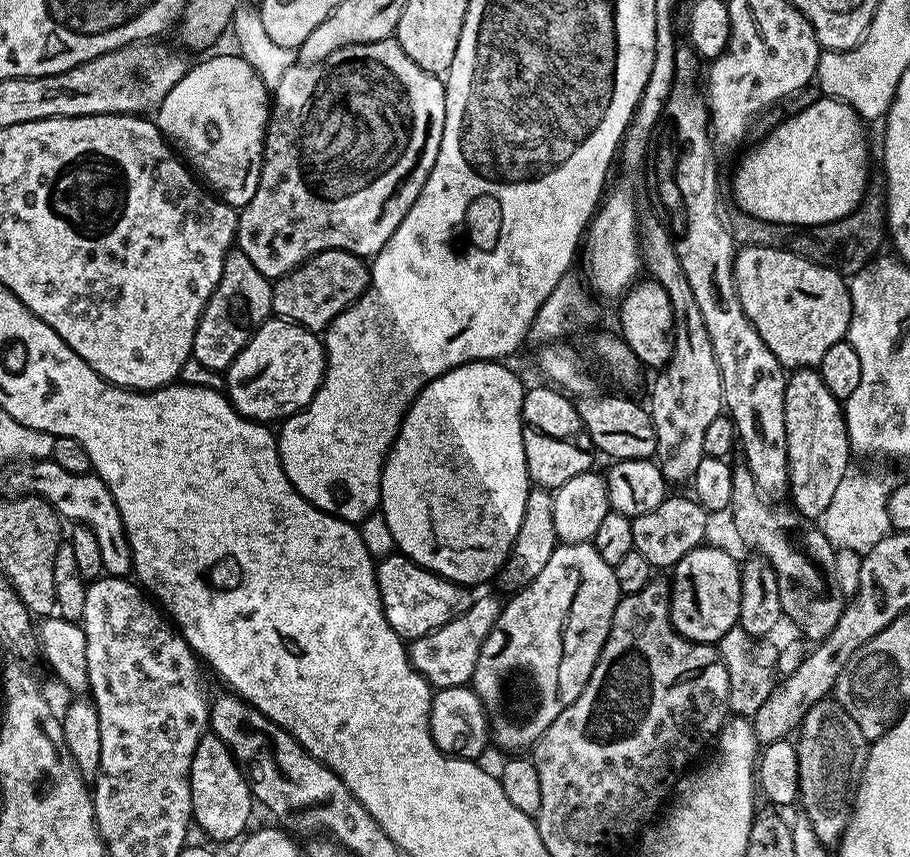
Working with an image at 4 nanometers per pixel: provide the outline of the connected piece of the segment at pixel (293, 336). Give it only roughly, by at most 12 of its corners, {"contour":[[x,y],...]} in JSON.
{"contour":[[269,318],[230,362],[228,401],[283,422],[324,377],[324,342]]}

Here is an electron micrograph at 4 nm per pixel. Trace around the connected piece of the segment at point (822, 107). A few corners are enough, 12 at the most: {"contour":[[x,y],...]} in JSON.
{"contour":[[818,98],[740,160],[739,211],[823,226],[869,191],[868,136]]}

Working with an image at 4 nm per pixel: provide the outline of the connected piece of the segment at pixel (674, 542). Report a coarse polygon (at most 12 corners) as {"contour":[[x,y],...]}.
{"contour":[[669,495],[632,517],[634,550],[672,570],[705,543],[709,513]]}

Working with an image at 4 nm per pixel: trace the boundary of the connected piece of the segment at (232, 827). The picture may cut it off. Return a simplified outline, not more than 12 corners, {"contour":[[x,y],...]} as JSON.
{"contour":[[205,734],[190,766],[193,821],[235,841],[256,804],[244,771]]}

